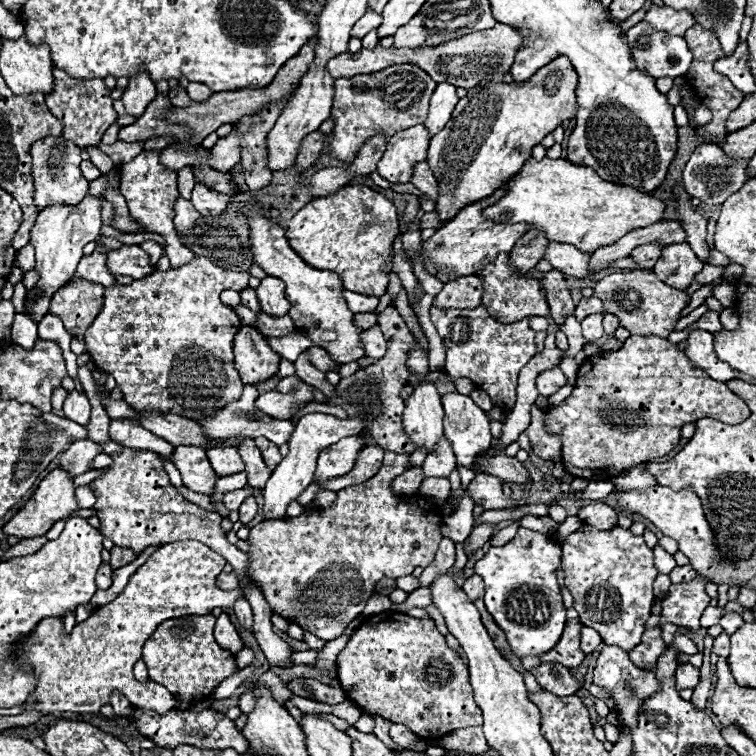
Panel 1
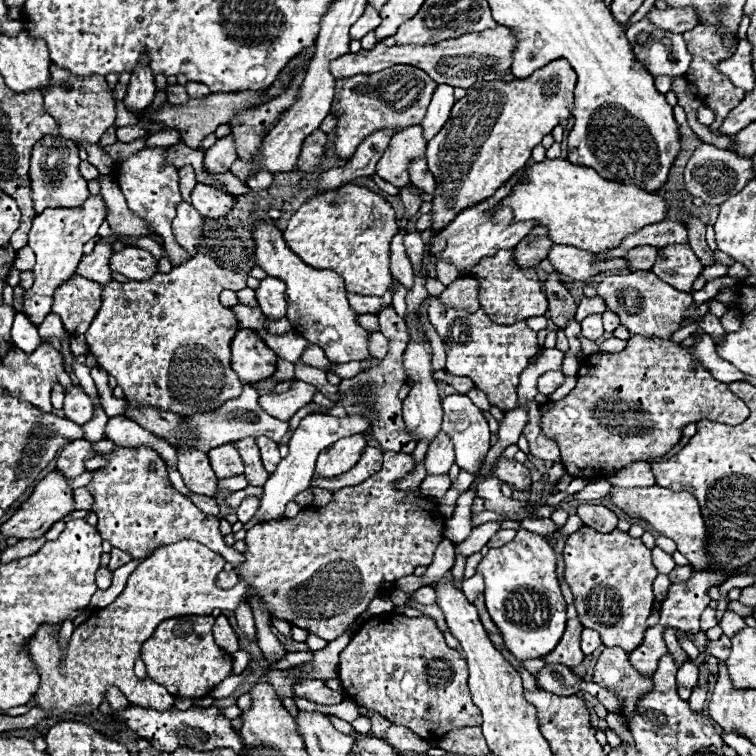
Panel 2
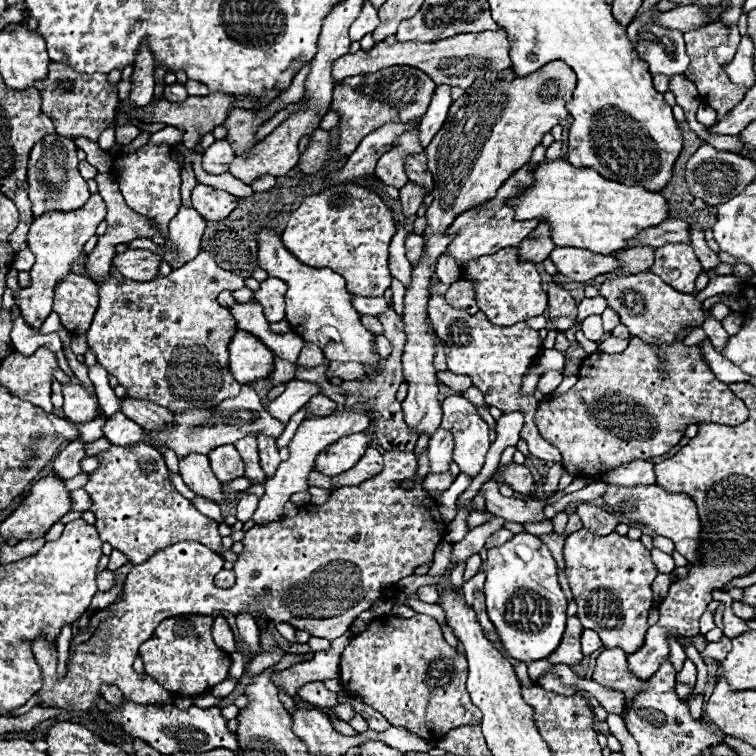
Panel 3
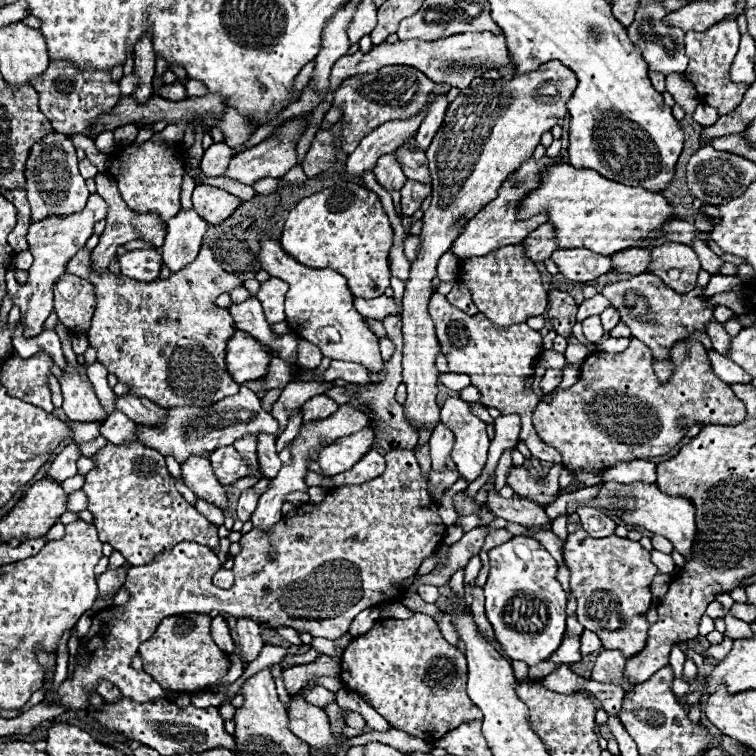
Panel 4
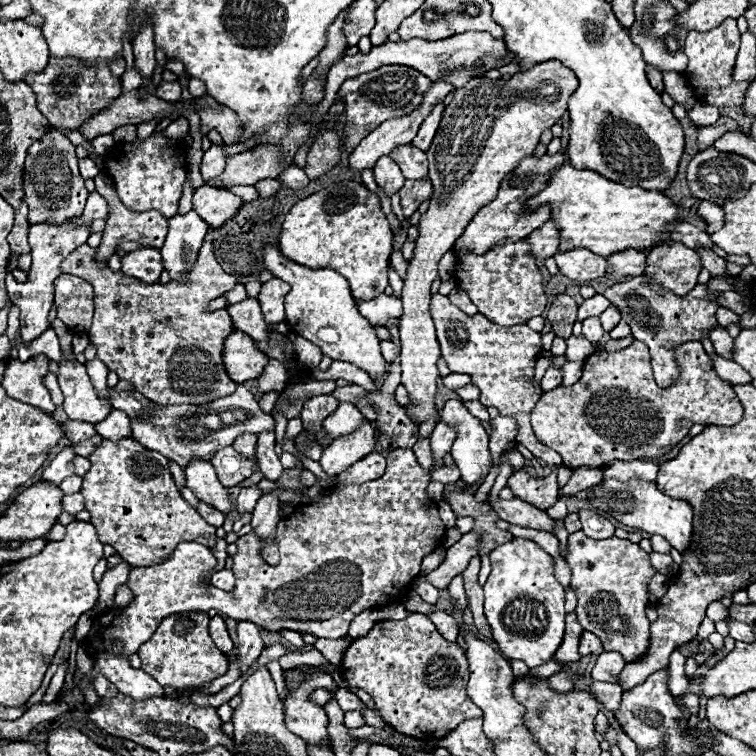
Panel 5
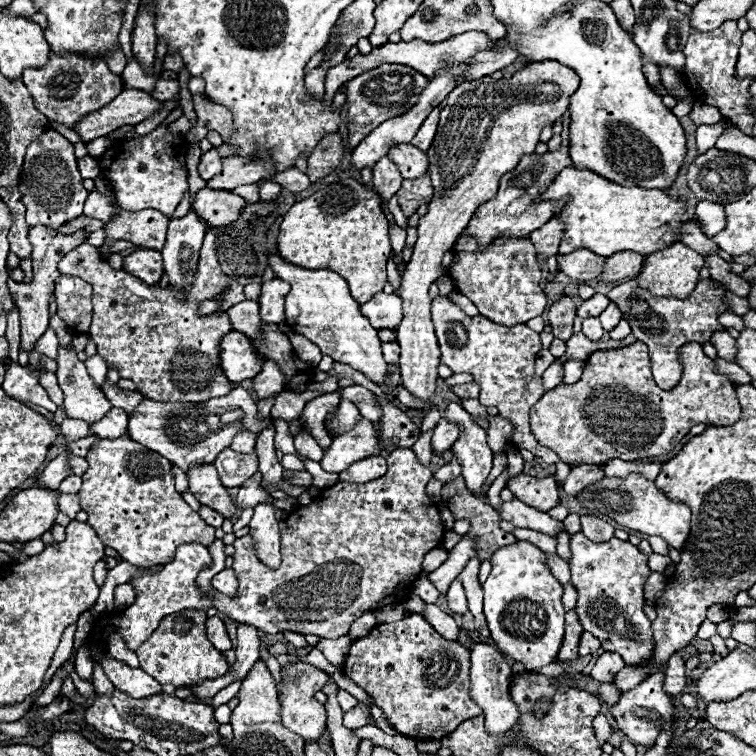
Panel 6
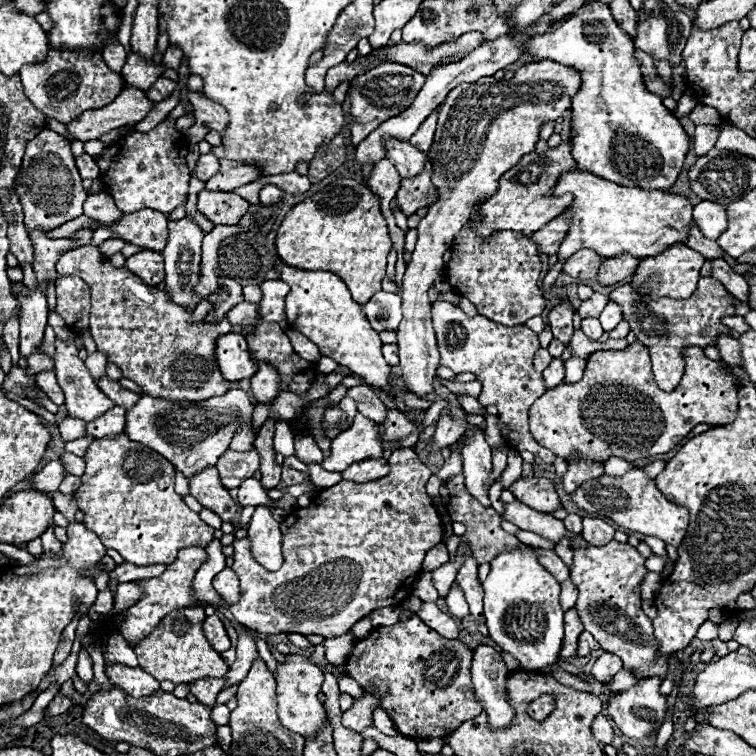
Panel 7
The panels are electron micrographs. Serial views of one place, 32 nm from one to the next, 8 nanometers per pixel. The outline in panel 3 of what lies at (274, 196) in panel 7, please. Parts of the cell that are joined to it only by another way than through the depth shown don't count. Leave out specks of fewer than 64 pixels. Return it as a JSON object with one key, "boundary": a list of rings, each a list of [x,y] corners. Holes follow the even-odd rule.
{"boundary":[[[262,174],[254,182],[250,182],[250,186],[252,186],[254,192],[266,192],[266,190],[274,188],[274,184],[276,184],[276,178],[270,176],[270,174]]]}

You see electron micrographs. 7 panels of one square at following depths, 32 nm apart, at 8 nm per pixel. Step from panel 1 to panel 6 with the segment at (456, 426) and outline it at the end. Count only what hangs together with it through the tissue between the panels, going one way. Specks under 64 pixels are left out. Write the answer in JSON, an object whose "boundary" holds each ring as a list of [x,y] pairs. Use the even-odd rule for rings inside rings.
{"boundary":[[[448,402],[444,418],[448,422],[458,424],[460,428],[460,436],[452,446],[452,454],[460,462],[468,490],[472,494],[478,494],[492,468],[492,452],[486,444],[486,432],[458,402]]]}

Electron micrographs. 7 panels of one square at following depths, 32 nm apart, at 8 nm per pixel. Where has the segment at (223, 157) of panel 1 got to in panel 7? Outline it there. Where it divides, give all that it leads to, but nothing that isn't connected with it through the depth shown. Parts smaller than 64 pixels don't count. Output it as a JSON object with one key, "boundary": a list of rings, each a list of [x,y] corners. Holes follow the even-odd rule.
{"boundary":[[[208,152],[208,154],[200,156],[200,160],[196,164],[196,176],[198,178],[202,178],[206,182],[218,170],[220,170],[220,160],[214,156],[214,152]]]}

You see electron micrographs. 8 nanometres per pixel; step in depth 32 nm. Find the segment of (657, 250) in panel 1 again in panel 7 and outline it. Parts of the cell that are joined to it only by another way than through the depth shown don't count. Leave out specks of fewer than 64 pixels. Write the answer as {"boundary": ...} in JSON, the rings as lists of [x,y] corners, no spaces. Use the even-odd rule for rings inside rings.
{"boundary":[[[620,254],[620,256],[604,260],[602,270],[598,272],[598,282],[604,286],[610,286],[624,278],[630,278],[634,274],[634,270],[638,268],[640,260],[642,258],[634,258],[632,254]]]}

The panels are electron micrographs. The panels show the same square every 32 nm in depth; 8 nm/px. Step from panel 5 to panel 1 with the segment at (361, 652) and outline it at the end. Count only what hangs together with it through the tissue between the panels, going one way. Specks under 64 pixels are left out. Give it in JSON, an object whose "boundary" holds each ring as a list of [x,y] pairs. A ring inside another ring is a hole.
{"boundary":[[[394,610],[364,618],[362,626],[348,638],[346,648],[338,654],[336,666],[338,682],[348,700],[356,702],[368,714],[378,714],[390,722],[408,726],[420,738],[438,740],[452,730],[482,724],[482,710],[472,694],[468,666],[456,650],[448,648],[446,638],[436,630],[430,618],[420,620]]]}

